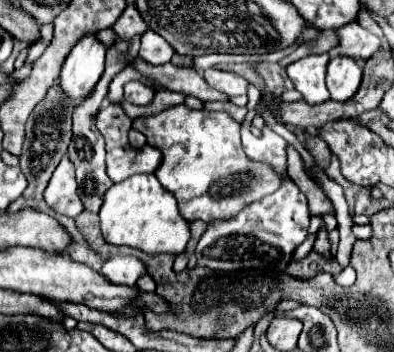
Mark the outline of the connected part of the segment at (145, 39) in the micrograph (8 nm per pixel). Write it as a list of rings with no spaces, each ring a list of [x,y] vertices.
[[[145,31],[141,37],[141,49],[139,49],[139,57],[145,63],[151,65],[163,65],[169,63],[173,57],[173,49],[169,47],[169,43],[165,39],[161,39],[161,35],[155,35],[155,31]]]

